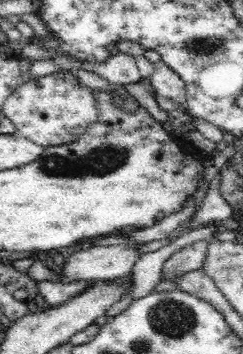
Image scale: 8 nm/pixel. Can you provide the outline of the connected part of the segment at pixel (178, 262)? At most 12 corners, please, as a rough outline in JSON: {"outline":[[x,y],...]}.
{"outline":[[209,241],[185,245],[163,262],[160,279],[202,269]]}

